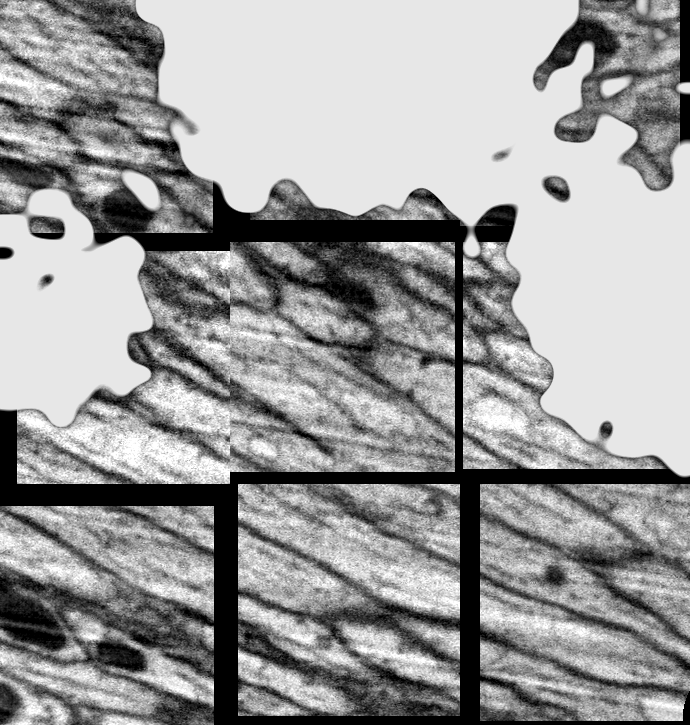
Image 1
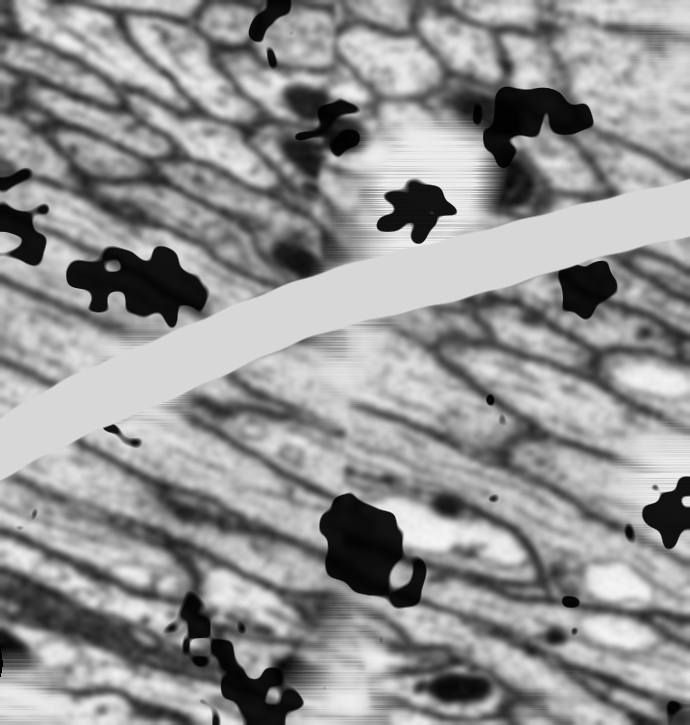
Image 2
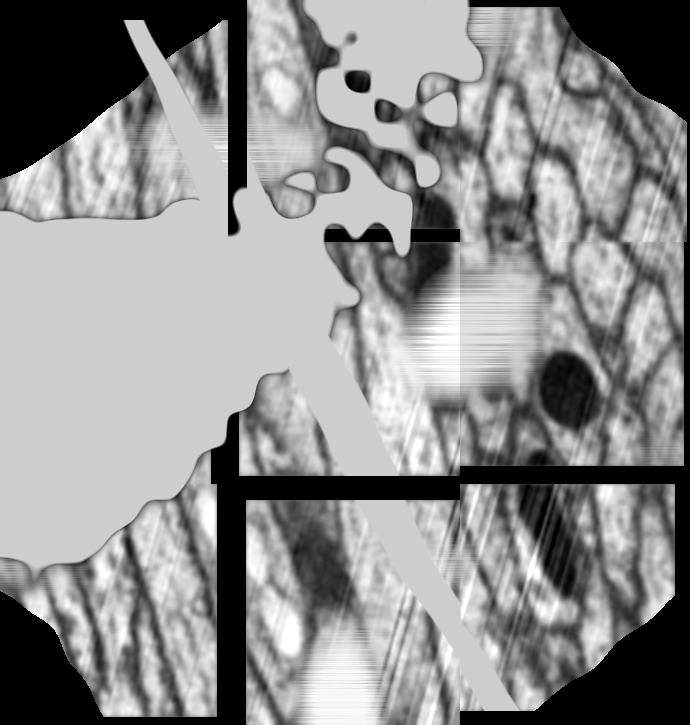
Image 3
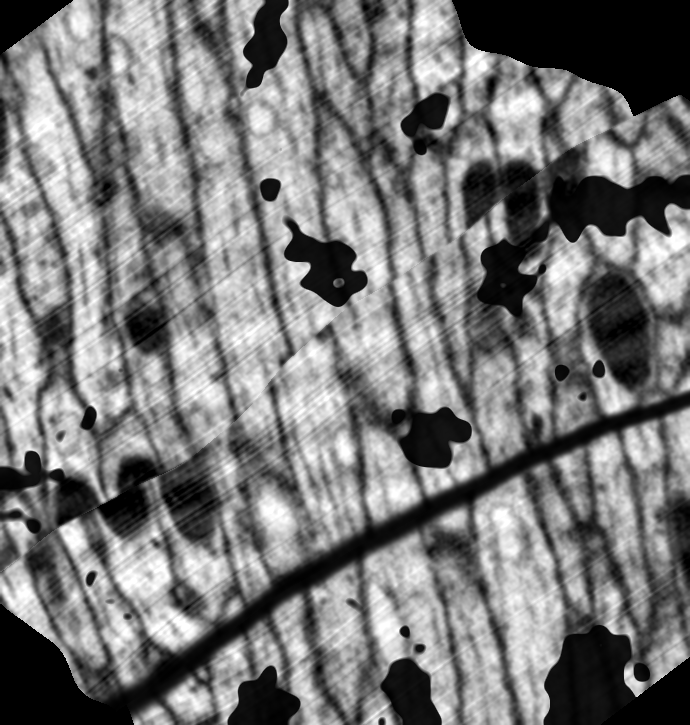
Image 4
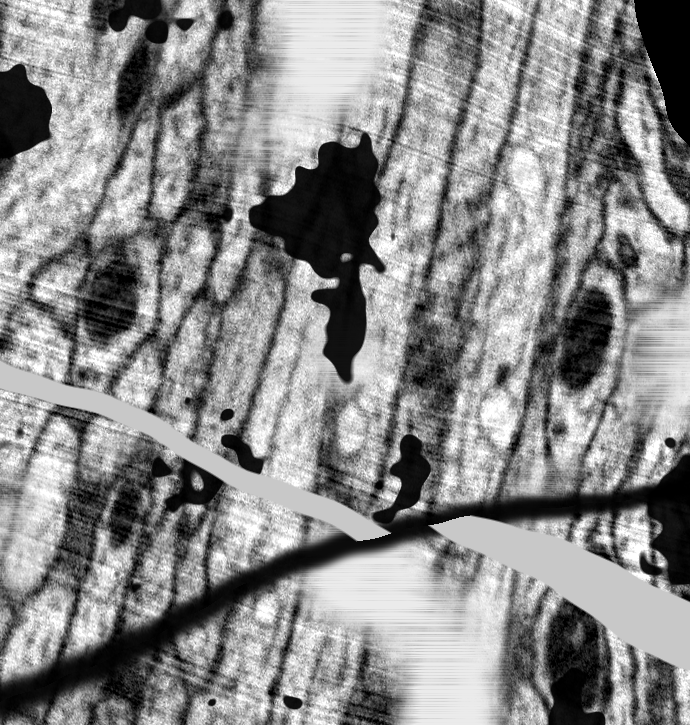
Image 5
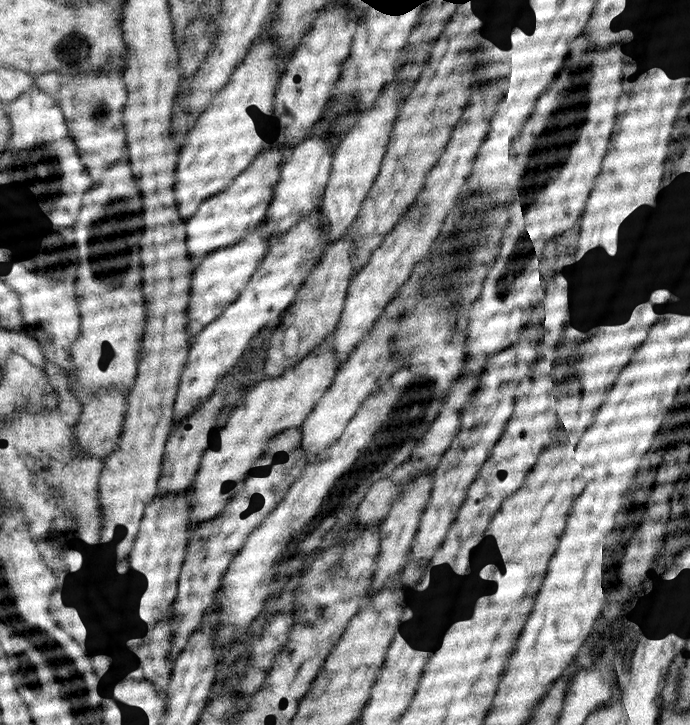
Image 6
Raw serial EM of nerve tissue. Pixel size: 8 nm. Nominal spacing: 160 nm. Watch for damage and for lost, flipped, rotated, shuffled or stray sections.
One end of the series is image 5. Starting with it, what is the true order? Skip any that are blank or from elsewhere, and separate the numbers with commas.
5, 4, 2, 3, 1, 6

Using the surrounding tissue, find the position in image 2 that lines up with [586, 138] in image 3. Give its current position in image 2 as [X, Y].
[301, 59]

